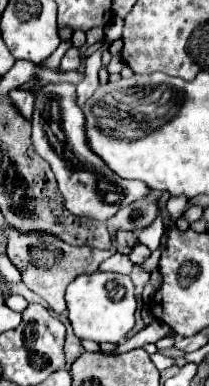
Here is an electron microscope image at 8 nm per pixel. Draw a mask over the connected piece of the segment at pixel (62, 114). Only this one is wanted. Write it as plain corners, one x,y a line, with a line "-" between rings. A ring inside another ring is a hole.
47,85
35,95
33,111
33,145
35,151
51,165
59,191
65,197
65,209
73,215
87,215
99,221
107,221
121,207
149,195
149,187
141,181
125,181
117,177
89,147
85,141
85,117
75,103
75,85

